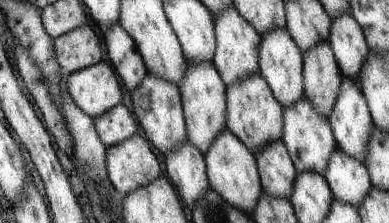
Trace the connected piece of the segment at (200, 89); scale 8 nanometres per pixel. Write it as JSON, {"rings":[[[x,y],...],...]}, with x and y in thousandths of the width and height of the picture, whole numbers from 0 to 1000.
{"rings":[[[548,274],[483,287],[473,368],[463,386],[473,520],[481,538],[483,628],[519,686],[532,686],[553,628],[581,583],[586,547],[584,404],[573,345]]]}

